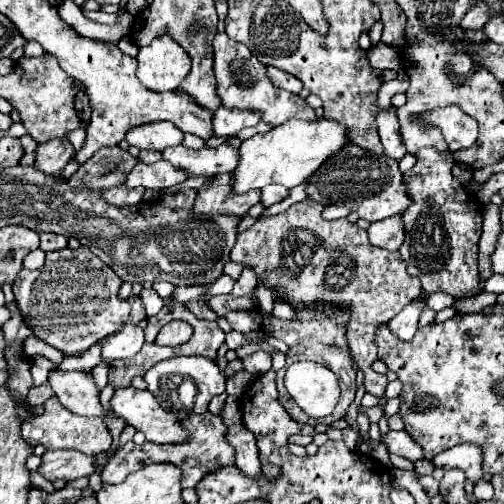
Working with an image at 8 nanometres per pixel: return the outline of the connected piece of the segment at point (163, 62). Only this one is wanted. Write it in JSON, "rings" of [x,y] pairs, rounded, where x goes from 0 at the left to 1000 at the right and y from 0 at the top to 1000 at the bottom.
{"rings":[[[329,69],[278,93],[270,121],[270,153],[298,181],[345,181],[377,141],[373,105]]]}

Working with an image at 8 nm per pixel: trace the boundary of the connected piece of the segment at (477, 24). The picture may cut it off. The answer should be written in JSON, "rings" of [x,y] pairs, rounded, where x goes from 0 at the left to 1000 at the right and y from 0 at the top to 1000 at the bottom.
{"rings":[[[960,6],[960,10],[952,10],[952,14],[937,14],[925,30],[921,30],[921,38],[913,42],[913,54],[921,58],[921,62],[948,62],[948,58],[956,58],[956,50],[964,46],[964,38],[968,38],[968,10]]]}

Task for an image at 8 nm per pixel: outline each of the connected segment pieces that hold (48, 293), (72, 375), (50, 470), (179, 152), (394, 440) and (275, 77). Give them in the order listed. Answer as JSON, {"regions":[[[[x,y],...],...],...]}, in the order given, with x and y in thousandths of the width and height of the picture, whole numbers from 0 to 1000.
{"regions":[[[[139,490],[91,502],[87,530],[71,538],[44,534],[24,565],[36,617],[63,661],[127,704],[163,704],[187,681],[238,657],[250,641],[258,605],[234,593],[242,554],[206,526],[175,490],[143,498]]],[[[107,728],[95,736],[99,768],[107,772],[115,796],[151,823],[190,823],[210,827],[206,808],[194,792],[194,772],[183,744],[171,736],[127,736]]],[[[91,895],[83,903],[83,923],[75,927],[75,938],[95,954],[147,954],[155,946],[179,942],[183,935],[187,907],[175,907],[159,895]]],[[[440,284],[429,296],[373,296],[365,288],[349,288],[349,292],[329,292],[321,300],[321,315],[341,323],[345,331],[357,331],[361,339],[373,343],[373,351],[425,351],[433,343],[452,343],[468,331],[472,323],[472,296]]],[[[770,855],[770,863],[758,863],[758,879],[766,883],[766,891],[774,899],[786,899],[786,903],[798,903],[813,915],[825,915],[825,911],[837,911],[837,887],[829,887],[821,879],[821,871],[806,859],[806,855]]],[[[532,133],[532,153],[536,153],[536,161],[544,165],[544,173],[567,177],[567,181],[575,181],[575,185],[591,185],[591,181],[599,177],[595,157],[587,157],[587,153],[575,149],[575,145],[563,145],[563,141],[548,137],[548,133]]]]}

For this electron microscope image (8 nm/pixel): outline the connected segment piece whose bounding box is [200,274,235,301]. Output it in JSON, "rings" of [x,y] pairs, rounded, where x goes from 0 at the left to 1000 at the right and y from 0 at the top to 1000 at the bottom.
{"rings":[[[442,544],[435,554],[417,569],[407,585],[403,585],[397,595],[409,597],[413,589],[425,585],[440,585],[458,581],[466,556],[462,556],[454,546]]]}

